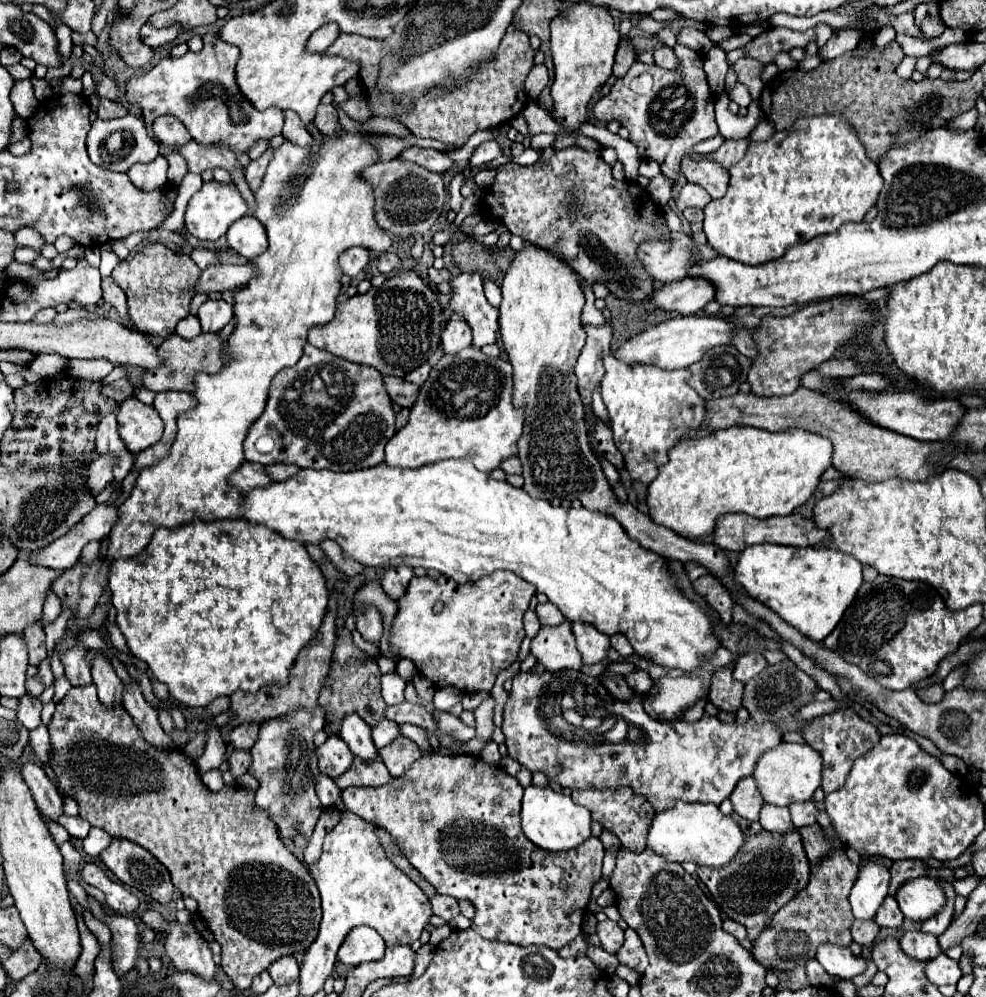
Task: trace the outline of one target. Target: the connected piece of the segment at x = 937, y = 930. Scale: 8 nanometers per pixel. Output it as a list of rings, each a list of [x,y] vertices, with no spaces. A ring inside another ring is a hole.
[[[943,881],[943,887],[945,887],[945,891],[947,891],[947,907],[945,907],[937,917],[931,917],[931,919],[927,919],[927,921],[921,923],[921,931],[923,931],[923,933],[931,933],[931,935],[935,935],[935,937],[939,937],[939,935],[949,927],[951,917],[953,917],[955,891],[953,891],[953,887],[951,887],[947,881]]]

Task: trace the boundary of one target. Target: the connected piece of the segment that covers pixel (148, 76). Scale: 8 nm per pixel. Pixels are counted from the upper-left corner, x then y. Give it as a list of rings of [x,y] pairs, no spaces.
[[[217,35],[203,37],[205,47],[199,53],[187,51],[183,57],[165,57],[149,73],[133,75],[125,83],[125,99],[141,109],[149,127],[161,115],[175,115],[201,145],[227,145],[235,153],[249,153],[255,141],[271,139],[283,129],[283,111],[255,111],[243,99],[235,83],[235,59],[239,49],[223,43]]]

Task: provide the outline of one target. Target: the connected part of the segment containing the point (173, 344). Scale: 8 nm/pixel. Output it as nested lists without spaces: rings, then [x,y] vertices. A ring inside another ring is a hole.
[[[201,333],[195,339],[183,339],[179,335],[171,335],[165,339],[159,347],[159,355],[163,357],[163,365],[155,371],[147,371],[143,377],[143,383],[151,391],[195,391],[195,373],[217,373],[223,367],[223,351],[225,351],[227,339],[221,339],[219,333]]]

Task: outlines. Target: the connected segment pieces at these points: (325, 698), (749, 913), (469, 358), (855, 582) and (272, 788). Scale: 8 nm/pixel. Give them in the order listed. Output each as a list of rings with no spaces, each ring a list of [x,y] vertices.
[[[343,627],[339,631],[337,643],[335,643],[335,651],[333,651],[333,663],[331,663],[331,675],[327,677],[325,687],[329,691],[321,691],[319,695],[319,705],[325,711],[325,733],[331,735],[339,735],[341,729],[341,721],[355,713],[359,715],[369,727],[375,727],[381,719],[383,713],[387,709],[387,703],[381,697],[381,683],[379,683],[379,667],[375,663],[375,659],[367,657],[351,639],[351,633]]]
[[[761,831],[747,837],[743,851],[739,851],[727,867],[699,867],[697,875],[707,885],[719,909],[729,919],[745,925],[749,939],[753,941],[767,927],[771,917],[809,883],[809,869],[811,865],[807,855],[803,855],[803,843],[797,831],[789,831],[789,835],[771,835],[769,831]]]
[[[469,345],[455,355],[443,355],[439,363],[431,369],[429,379],[421,385],[419,397],[411,407],[407,423],[393,435],[385,445],[385,465],[389,467],[421,467],[437,463],[443,459],[463,459],[473,457],[473,465],[479,471],[493,471],[503,459],[515,455],[517,439],[523,431],[523,411],[515,411],[511,403],[513,375],[511,365],[505,359],[491,359],[483,355],[481,349]]]
[[[751,545],[747,547],[737,565],[735,565],[735,581],[745,587],[745,591],[771,607],[781,619],[791,623],[795,629],[799,629],[803,635],[807,635],[813,641],[823,641],[841,621],[845,609],[855,599],[863,575],[861,575],[861,563],[851,555],[841,555],[841,551],[825,549],[825,547],[785,547],[785,545]]]
[[[315,707],[315,711],[297,711],[283,719],[271,719],[261,723],[259,739],[251,749],[251,767],[249,773],[259,781],[259,789],[255,793],[255,807],[269,813],[273,823],[277,825],[279,837],[291,845],[295,835],[301,833],[307,841],[315,829],[315,823],[323,811],[317,795],[315,783],[319,777],[317,753],[313,737],[323,729],[323,711]]]

